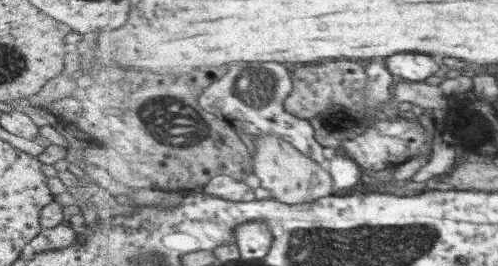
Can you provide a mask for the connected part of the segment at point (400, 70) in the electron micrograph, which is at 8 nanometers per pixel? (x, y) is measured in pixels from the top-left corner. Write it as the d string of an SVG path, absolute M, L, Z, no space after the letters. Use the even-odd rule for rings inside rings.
M401 53L388 59L389 71L393 75L403 77L411 82L425 82L429 77L433 77L437 71L441 71L441 65L431 57L431 55L421 55L421 53Z

